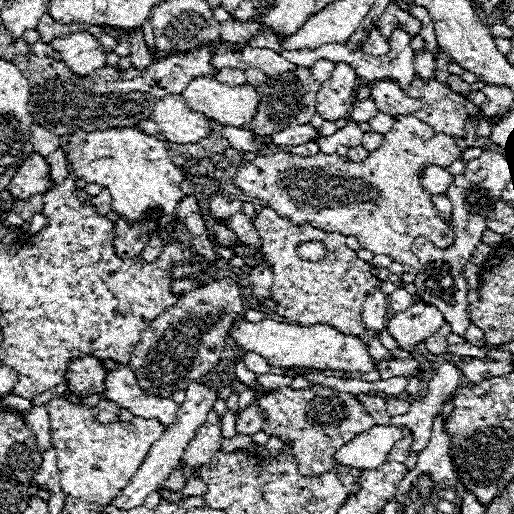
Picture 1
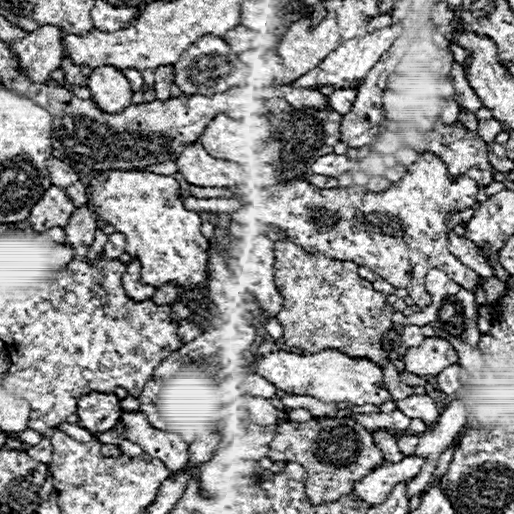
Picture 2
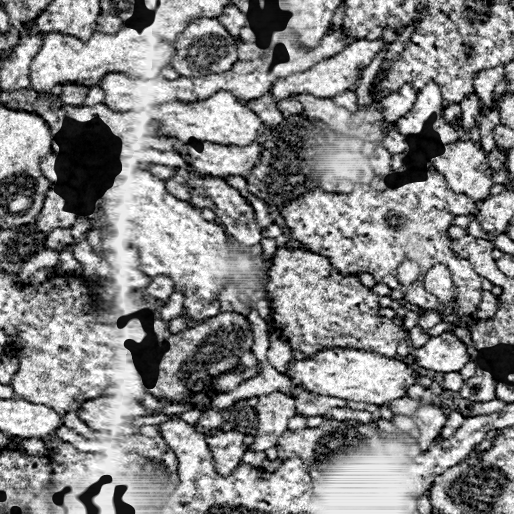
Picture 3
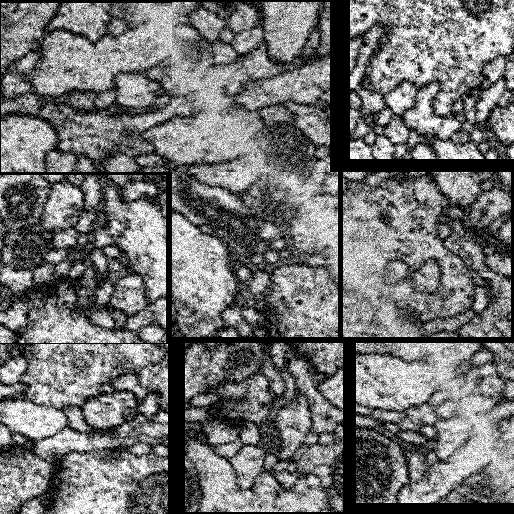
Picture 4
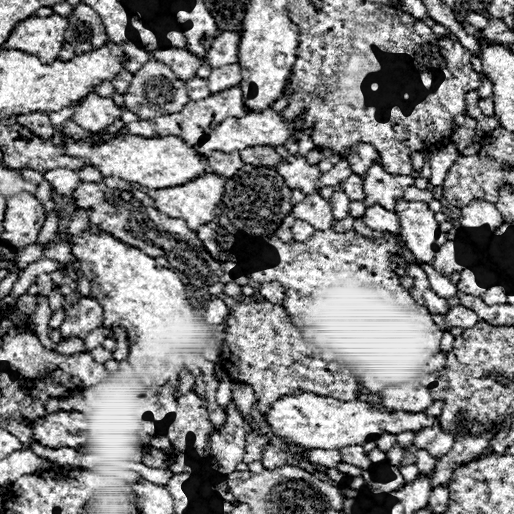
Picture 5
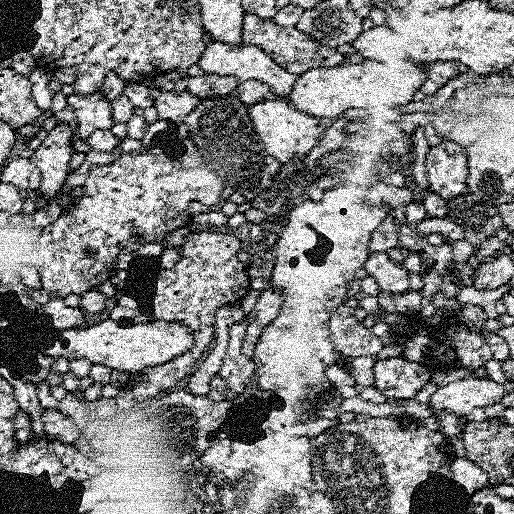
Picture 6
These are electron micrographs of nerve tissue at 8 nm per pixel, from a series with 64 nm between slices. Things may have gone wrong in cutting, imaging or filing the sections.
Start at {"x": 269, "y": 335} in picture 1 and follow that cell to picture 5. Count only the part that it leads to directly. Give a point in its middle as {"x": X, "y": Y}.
{"x": 317, "y": 423}

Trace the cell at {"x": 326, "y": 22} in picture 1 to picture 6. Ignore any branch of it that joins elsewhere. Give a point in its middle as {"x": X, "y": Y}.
{"x": 246, "y": 63}

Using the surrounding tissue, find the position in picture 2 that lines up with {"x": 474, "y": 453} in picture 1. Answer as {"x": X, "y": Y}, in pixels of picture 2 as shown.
{"x": 478, "y": 489}

